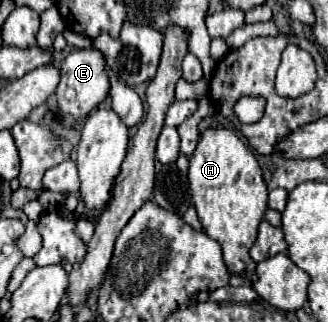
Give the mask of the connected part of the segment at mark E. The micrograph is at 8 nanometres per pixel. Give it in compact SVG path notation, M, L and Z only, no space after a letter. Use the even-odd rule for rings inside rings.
M74 49L64 63L60 65L62 69L62 79L56 89L58 97L58 107L62 109L64 115L72 115L74 119L84 119L90 111L94 111L106 97L108 97L108 75L104 71L104 57L96 49Z

